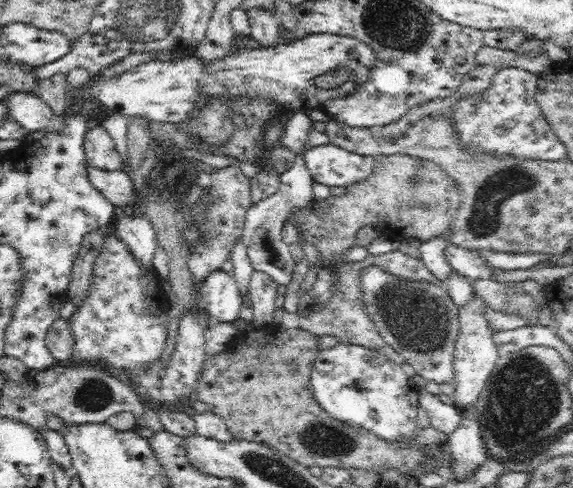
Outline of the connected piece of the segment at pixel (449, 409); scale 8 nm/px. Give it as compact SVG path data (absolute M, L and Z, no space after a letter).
M425 387L419 388L418 403L428 414L431 427L435 430L449 436L460 427L464 414L456 405L444 403L438 395L430 393Z

